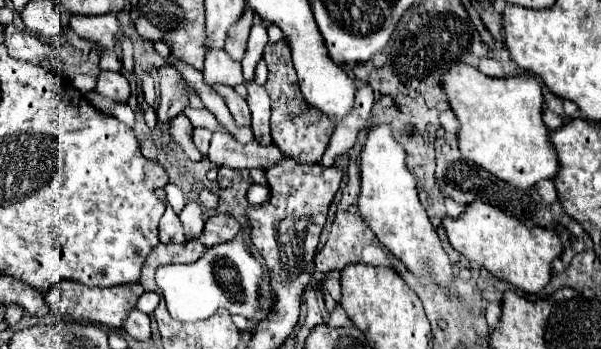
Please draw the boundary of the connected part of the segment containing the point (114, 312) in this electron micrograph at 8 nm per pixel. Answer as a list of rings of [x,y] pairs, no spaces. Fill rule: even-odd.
[[[65,280],[49,290],[49,294],[45,296],[45,302],[51,308],[51,312],[59,318],[69,316],[71,320],[89,320],[89,322],[99,322],[103,326],[109,326],[113,330],[121,330],[125,318],[129,316],[129,310],[135,308],[137,298],[143,292],[145,290],[141,288],[139,282],[111,286],[111,288],[89,288],[89,286],[81,286],[81,282]]]

